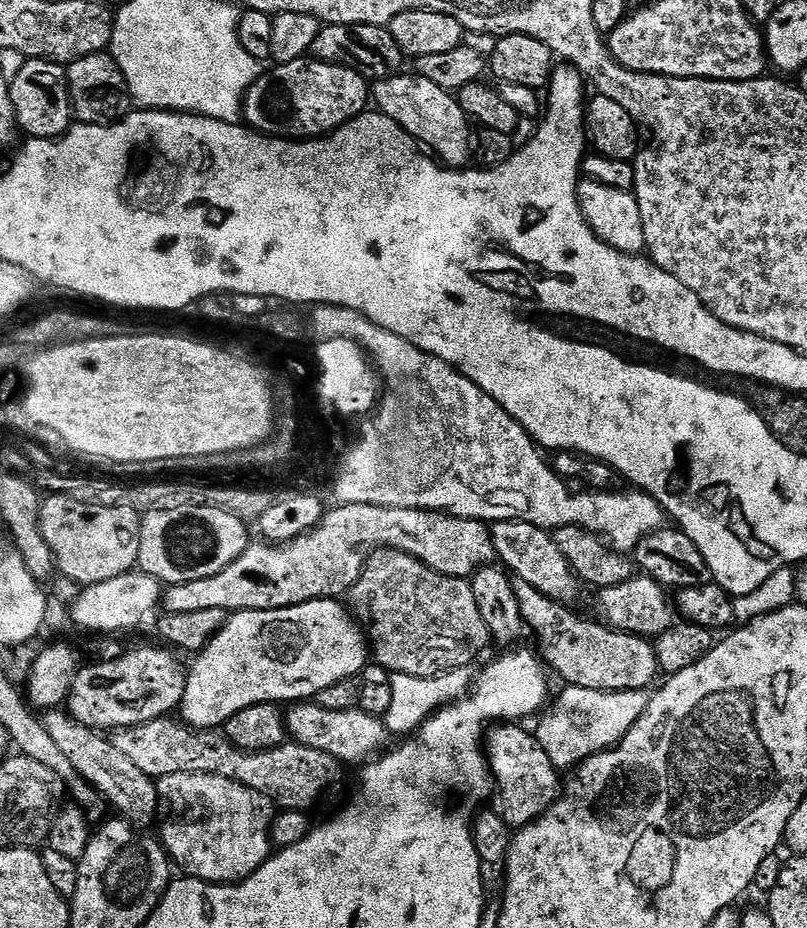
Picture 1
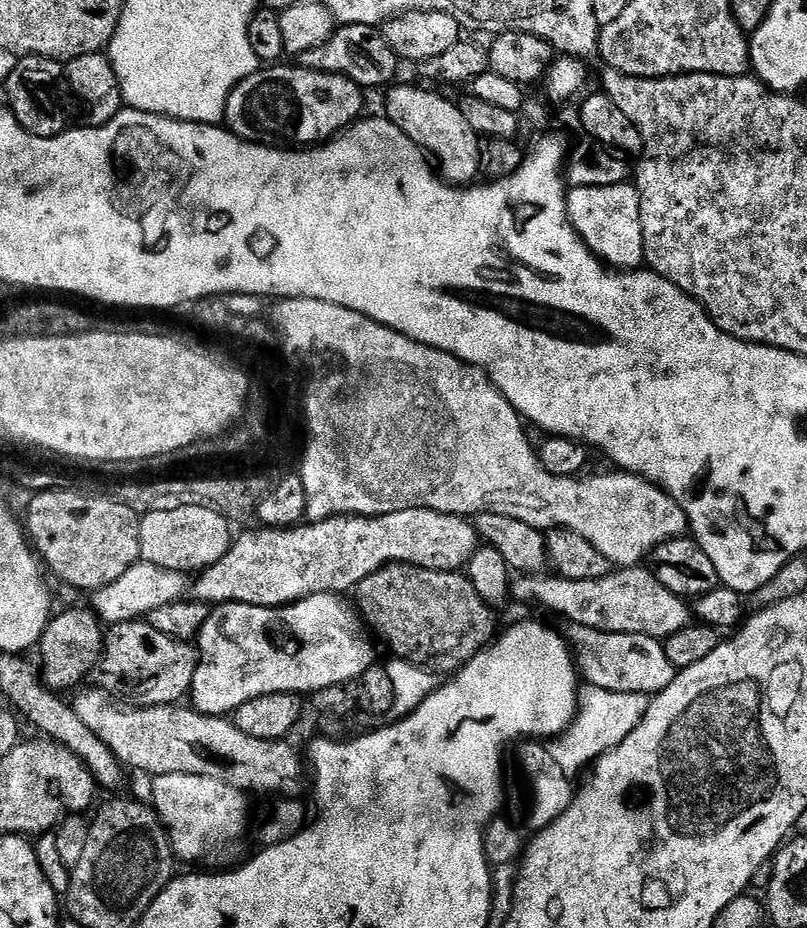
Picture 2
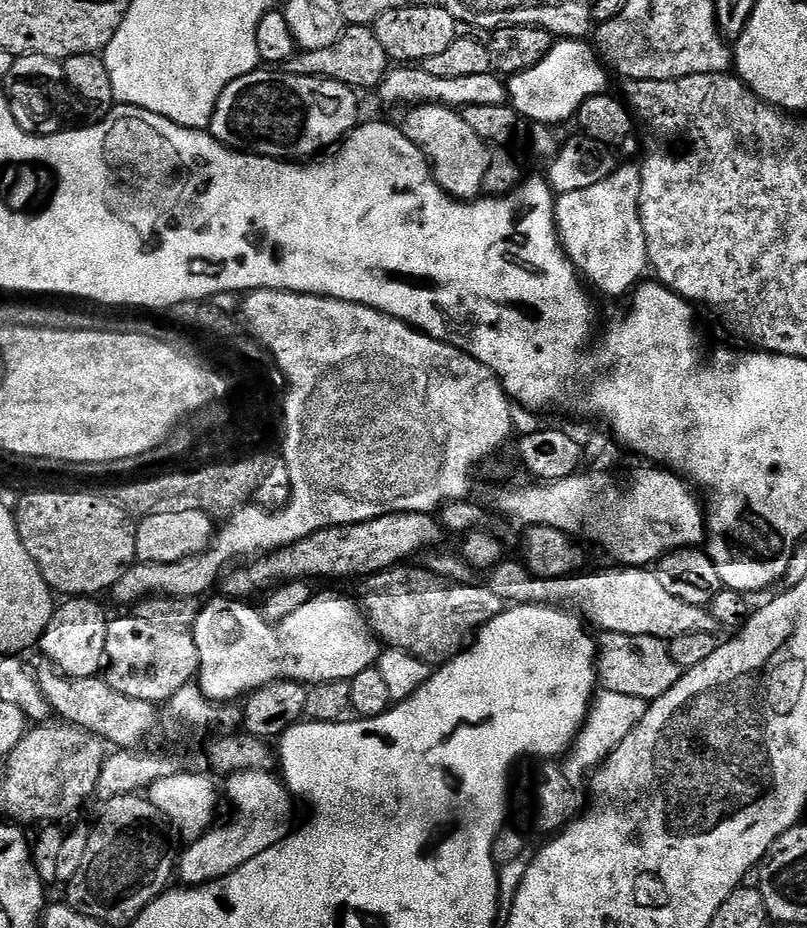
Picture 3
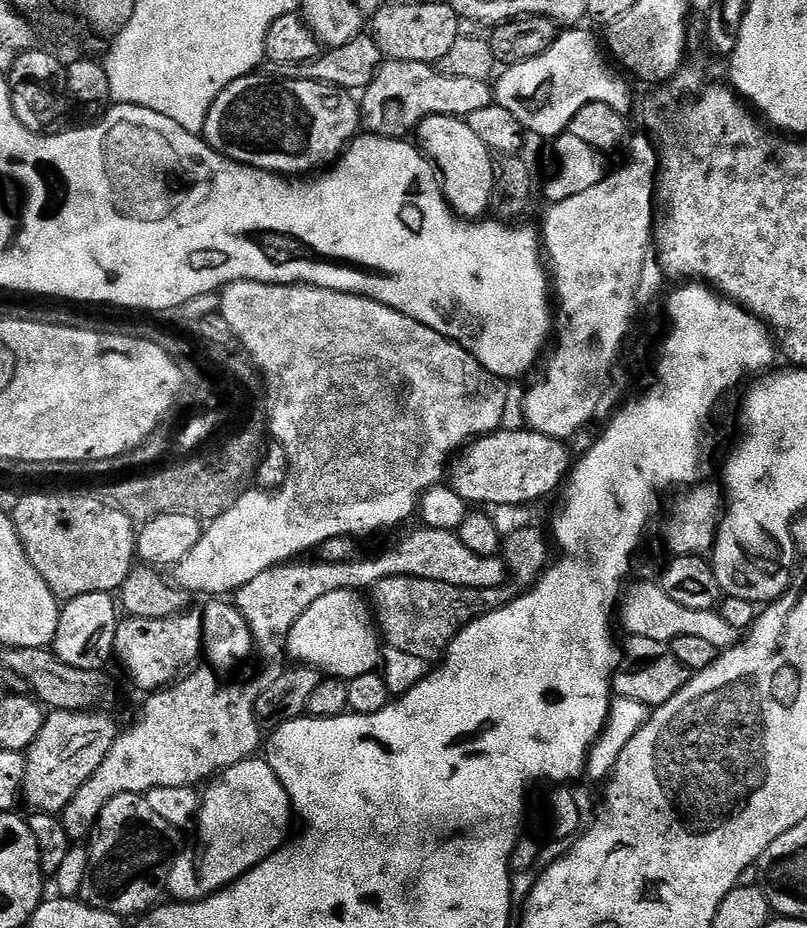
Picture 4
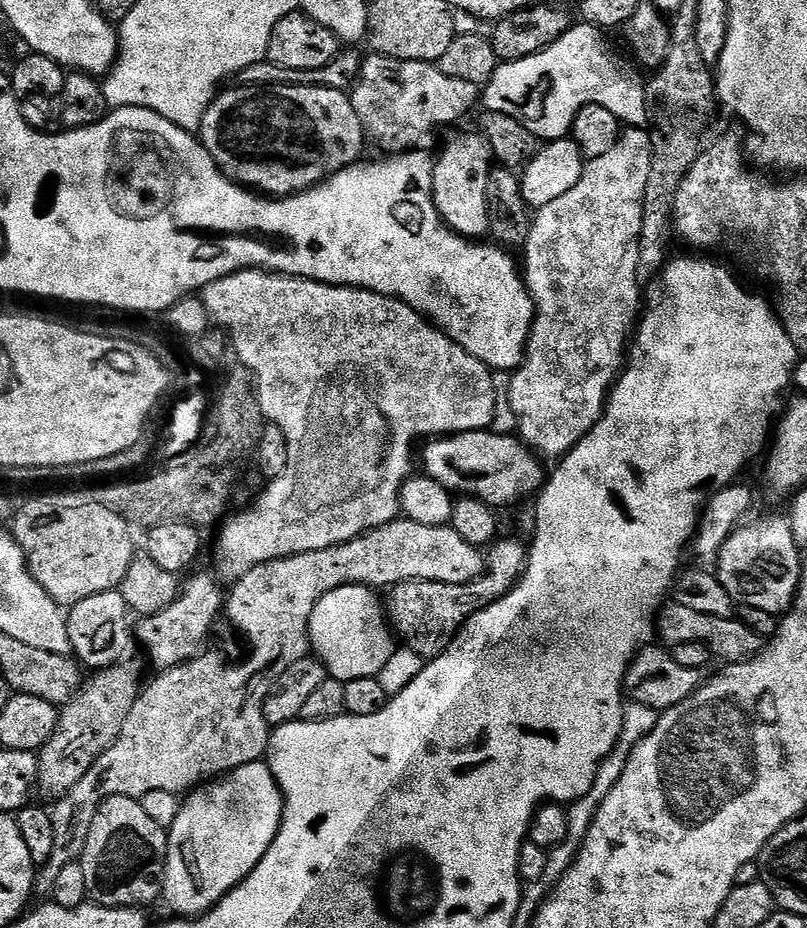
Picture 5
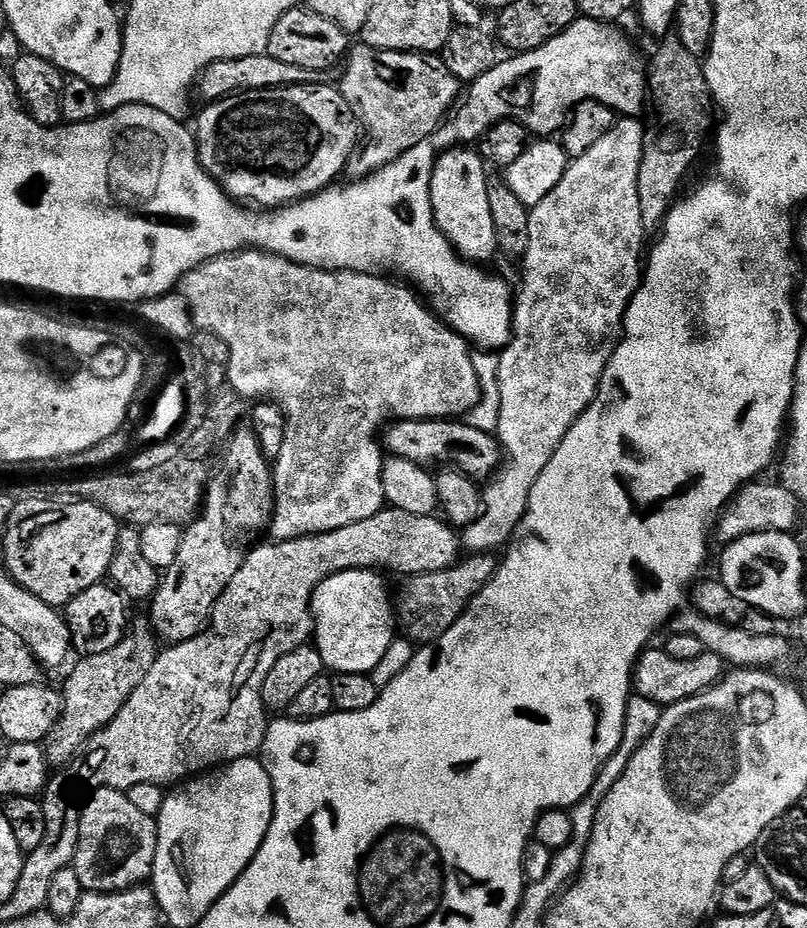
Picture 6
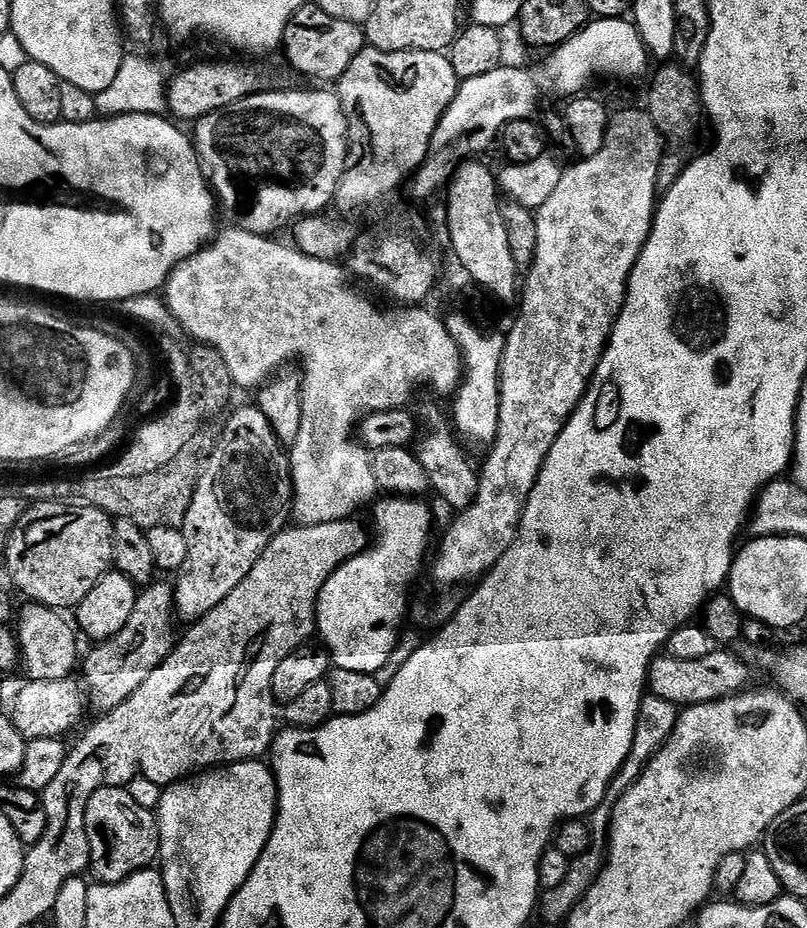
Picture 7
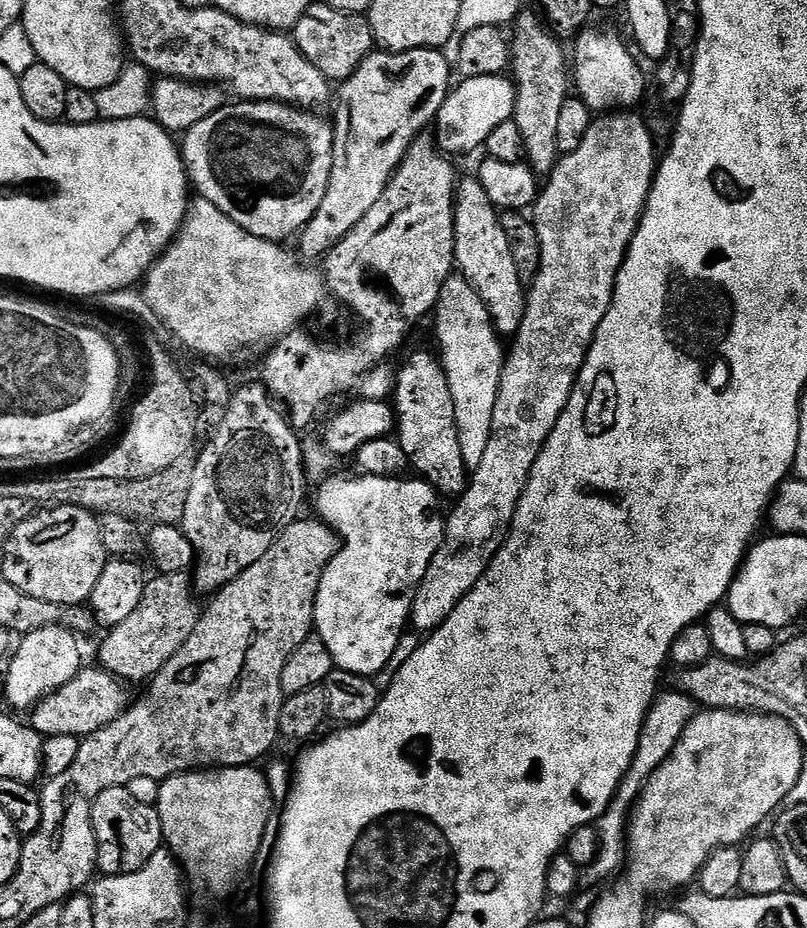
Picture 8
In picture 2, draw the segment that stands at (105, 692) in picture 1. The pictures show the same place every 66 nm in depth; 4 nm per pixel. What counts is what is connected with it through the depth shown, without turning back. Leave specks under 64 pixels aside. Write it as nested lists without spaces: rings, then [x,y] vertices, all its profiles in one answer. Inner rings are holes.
[[[147,619],[111,625],[107,629],[106,636],[108,641],[104,645],[94,680],[109,696],[128,706],[154,708],[163,704],[179,705],[183,701],[180,699],[183,696],[185,699],[191,693],[194,674],[200,665],[200,656],[189,641],[175,640],[167,634],[154,630],[154,626],[150,626]]]

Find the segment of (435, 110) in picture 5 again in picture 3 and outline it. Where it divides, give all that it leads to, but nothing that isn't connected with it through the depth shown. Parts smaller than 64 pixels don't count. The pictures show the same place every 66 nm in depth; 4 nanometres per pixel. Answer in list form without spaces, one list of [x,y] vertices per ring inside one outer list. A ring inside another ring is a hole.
[[[396,66],[385,74],[378,89],[380,100],[384,104],[446,104],[450,108],[462,110],[466,106],[498,106],[508,104],[508,89],[499,75],[487,72],[473,74],[470,78],[434,78],[426,74],[423,66]]]

